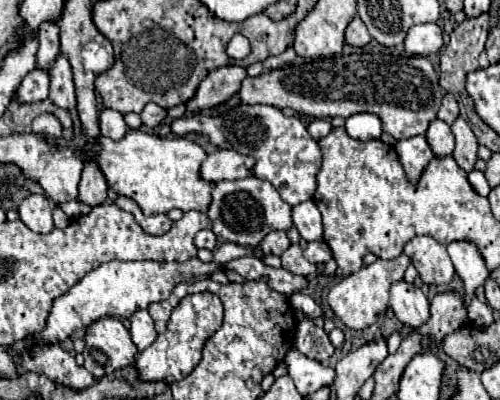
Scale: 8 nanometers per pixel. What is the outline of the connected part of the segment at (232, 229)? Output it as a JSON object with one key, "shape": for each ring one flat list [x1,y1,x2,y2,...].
{"shape":[[246,177,238,181,220,181,214,185,212,203,208,209,208,219,212,223,212,231,226,241,232,241,242,247,258,247,258,243,276,229,290,229,290,205,280,199,278,191,272,183,262,181,258,177]]}

